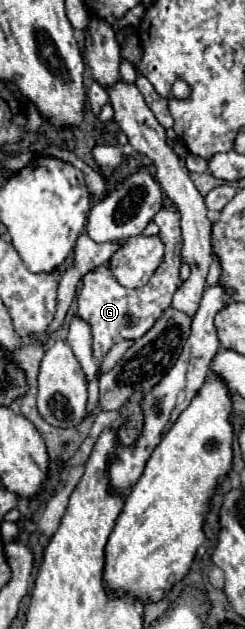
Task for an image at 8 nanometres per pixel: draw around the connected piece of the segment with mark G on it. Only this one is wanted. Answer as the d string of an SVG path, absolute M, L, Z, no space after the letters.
M161 209L153 223L159 227L159 239L165 245L165 255L153 277L147 281L147 285L139 289L127 289L121 283L117 283L115 275L111 273L109 261L99 265L97 269L89 271L83 277L83 287L77 293L77 305L79 305L79 317L89 321L93 329L93 353L97 359L105 357L105 353L119 341L137 341L155 325L155 321L161 317L161 313L171 305L171 297L175 289L179 289L179 267L181 267L181 231L179 231L179 215L175 211Z

